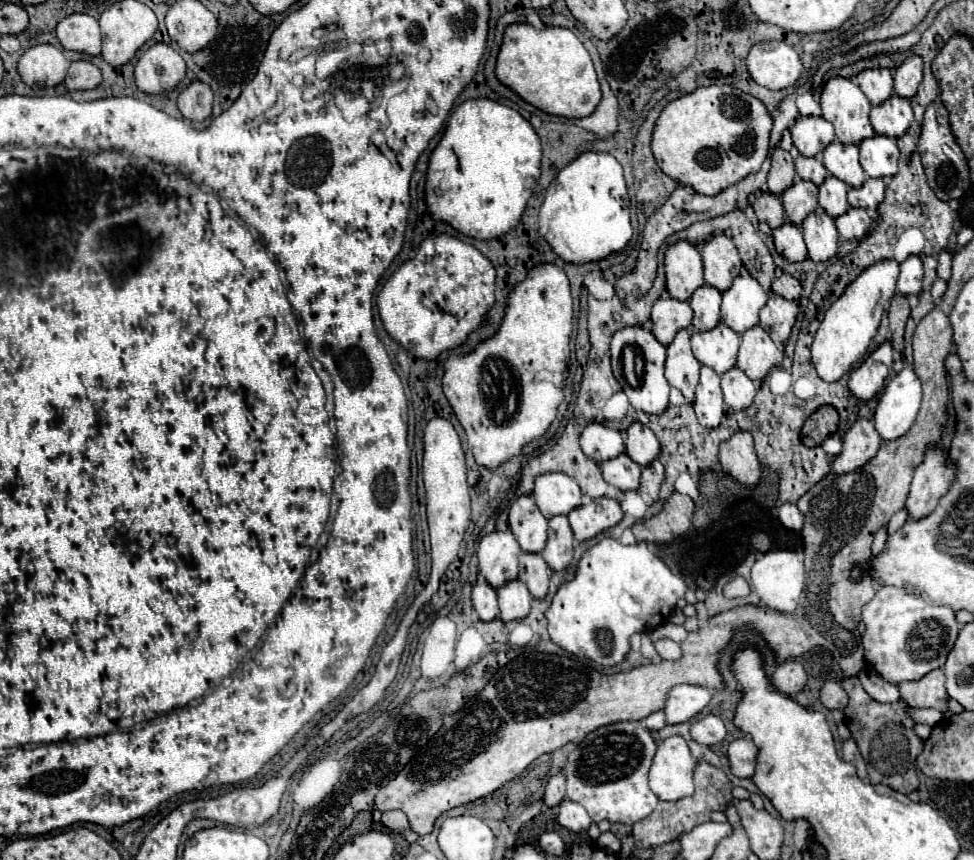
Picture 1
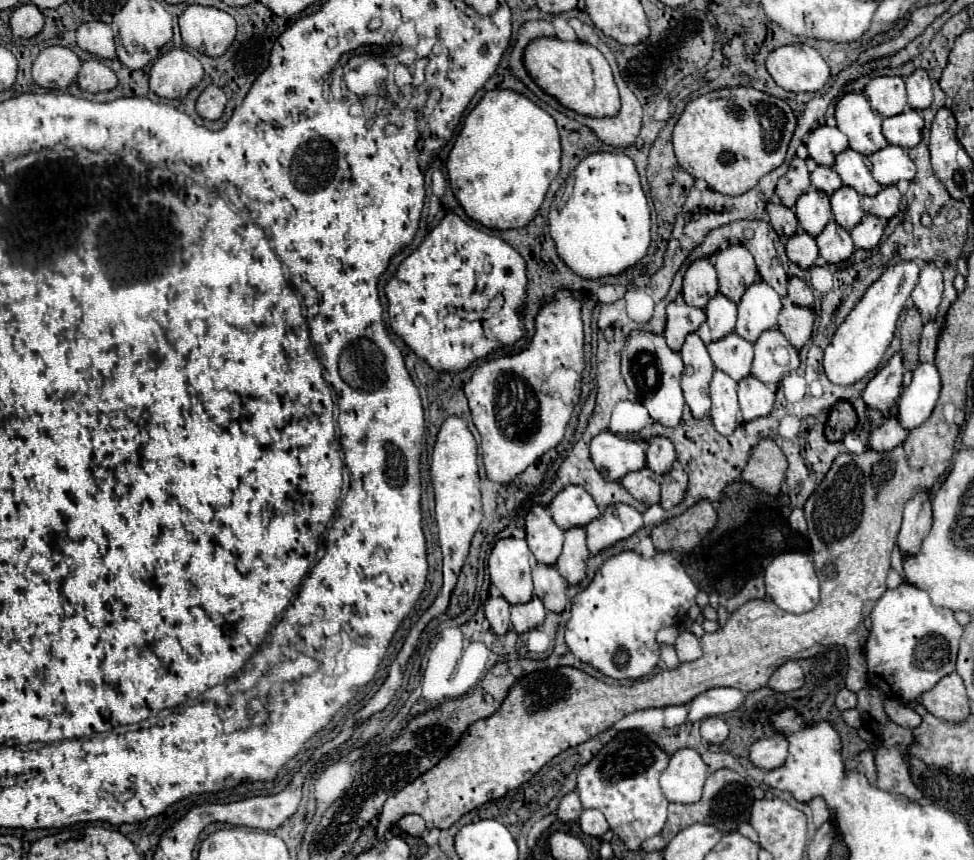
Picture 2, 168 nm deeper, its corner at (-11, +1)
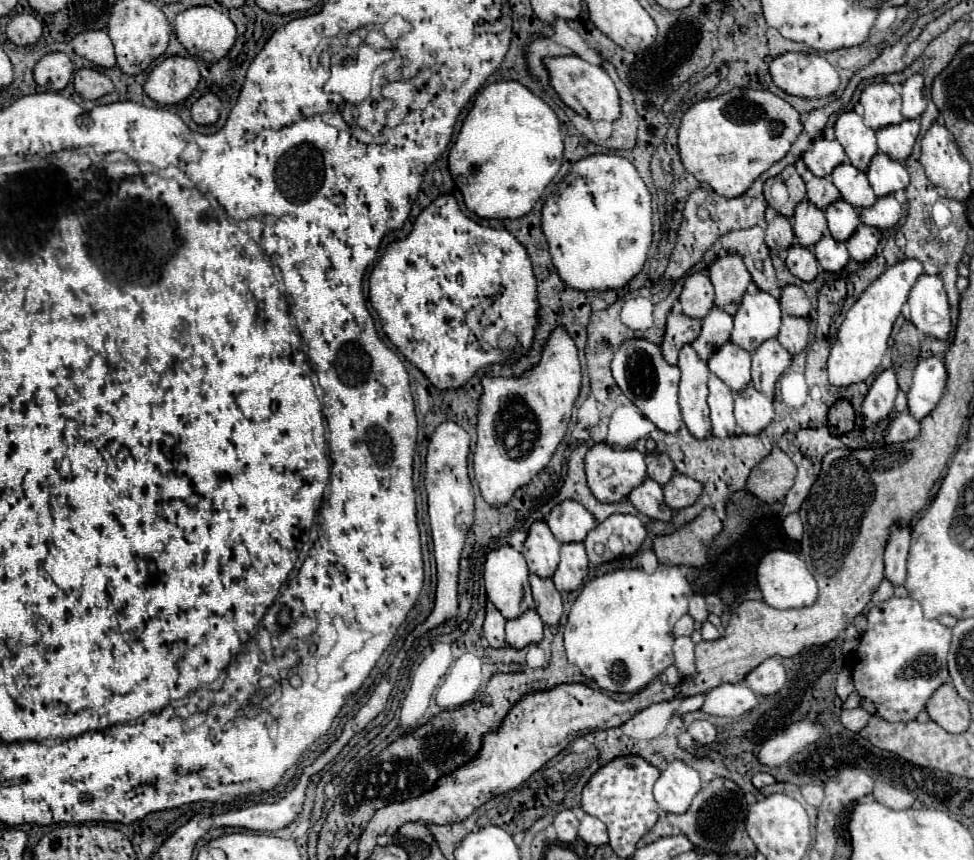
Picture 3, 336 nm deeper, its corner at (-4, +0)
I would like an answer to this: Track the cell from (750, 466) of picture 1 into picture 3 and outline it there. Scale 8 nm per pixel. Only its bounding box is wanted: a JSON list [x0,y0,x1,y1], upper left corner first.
[747,447,797,503]

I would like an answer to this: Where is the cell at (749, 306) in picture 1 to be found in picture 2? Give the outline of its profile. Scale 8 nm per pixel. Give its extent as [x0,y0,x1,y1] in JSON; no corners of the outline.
[734,280,782,342]

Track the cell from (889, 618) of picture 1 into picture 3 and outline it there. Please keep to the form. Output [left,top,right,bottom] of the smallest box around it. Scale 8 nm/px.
[853,597,951,723]

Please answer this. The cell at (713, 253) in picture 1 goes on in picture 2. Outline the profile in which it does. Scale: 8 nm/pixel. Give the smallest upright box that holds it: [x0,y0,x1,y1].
[712,244,758,302]

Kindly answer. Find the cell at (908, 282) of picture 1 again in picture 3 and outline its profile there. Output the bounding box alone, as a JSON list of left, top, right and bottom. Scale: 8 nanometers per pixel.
[909,275,953,341]

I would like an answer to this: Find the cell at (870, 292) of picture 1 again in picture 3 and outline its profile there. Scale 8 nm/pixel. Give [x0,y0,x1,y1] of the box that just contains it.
[827,259,923,387]

